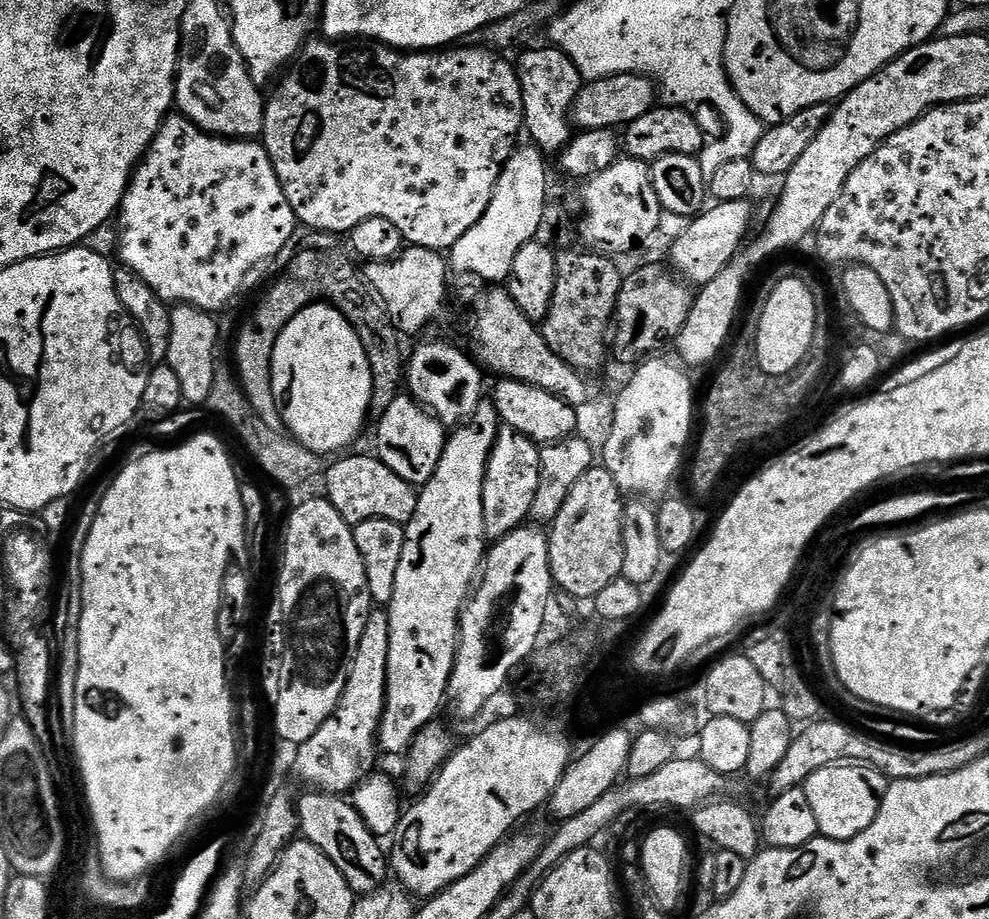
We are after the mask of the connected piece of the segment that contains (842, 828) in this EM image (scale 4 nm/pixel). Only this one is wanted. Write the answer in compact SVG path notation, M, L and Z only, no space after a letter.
M835 764L814 770L802 785L814 810L820 836L826 840L852 840L874 822L888 789L887 776L862 764Z

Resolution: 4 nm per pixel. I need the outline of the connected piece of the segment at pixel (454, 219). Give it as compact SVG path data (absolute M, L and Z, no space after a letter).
M324 38L313 39L305 47L302 53L304 65L301 68L293 67L283 77L285 80L280 92L274 93L272 100L270 96L265 103L262 133L264 149L267 150L274 170L282 182L282 190L286 194L286 202L290 202L290 210L294 210L297 221L305 229L329 234L348 234L354 226L366 222L366 218L386 218L386 222L394 222L394 226L402 230L409 245L443 253L453 248L458 238L462 238L462 234L466 234L466 230L470 230L470 226L477 224L486 214L490 200L494 198L496 183L508 159L518 147L516 135L524 128L524 107L517 69L513 65L511 68L508 65L511 63L503 55L479 46L426 52L405 52L383 46L364 47L368 48L361 52L343 52L340 49L343 47Z

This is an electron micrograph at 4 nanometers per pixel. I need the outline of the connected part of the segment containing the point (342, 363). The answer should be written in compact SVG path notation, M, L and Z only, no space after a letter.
M313 302L305 311L299 312L286 330L282 330L274 346L272 389L284 427L299 447L321 454L340 454L348 450L343 448L350 447L359 438L364 419L369 419L372 406L370 362L364 359L364 348L358 342L352 323L341 312L330 310L324 302Z

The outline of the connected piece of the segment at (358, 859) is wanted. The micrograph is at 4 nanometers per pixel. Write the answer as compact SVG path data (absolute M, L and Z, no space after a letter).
M308 790L296 804L296 814L300 817L299 835L309 840L338 870L342 870L342 878L352 888L353 893L368 896L378 890L389 879L390 860L378 837L368 828L354 803L343 795Z

